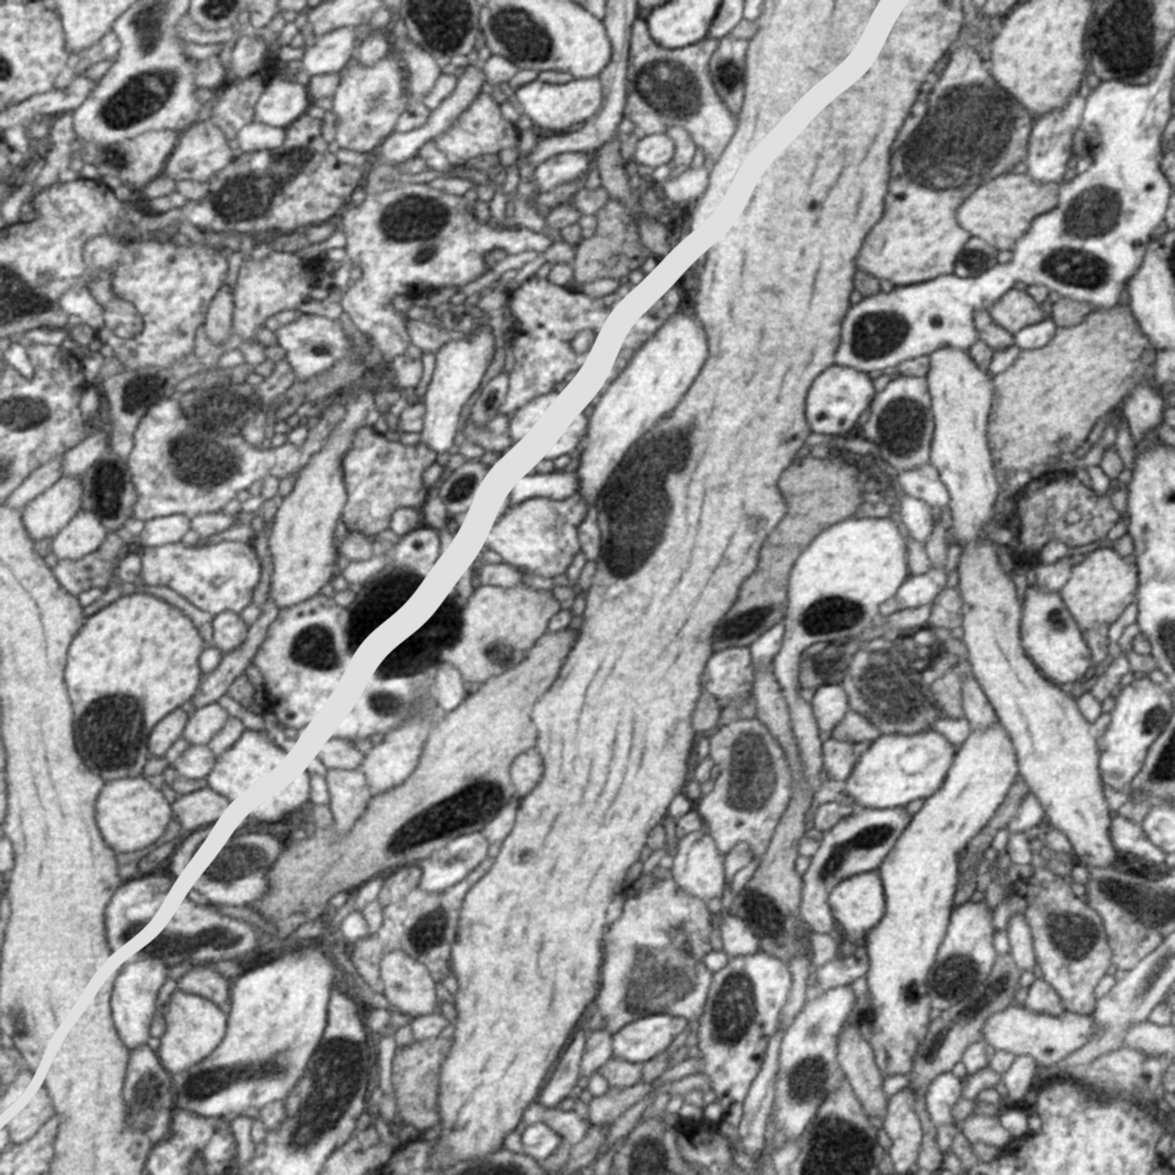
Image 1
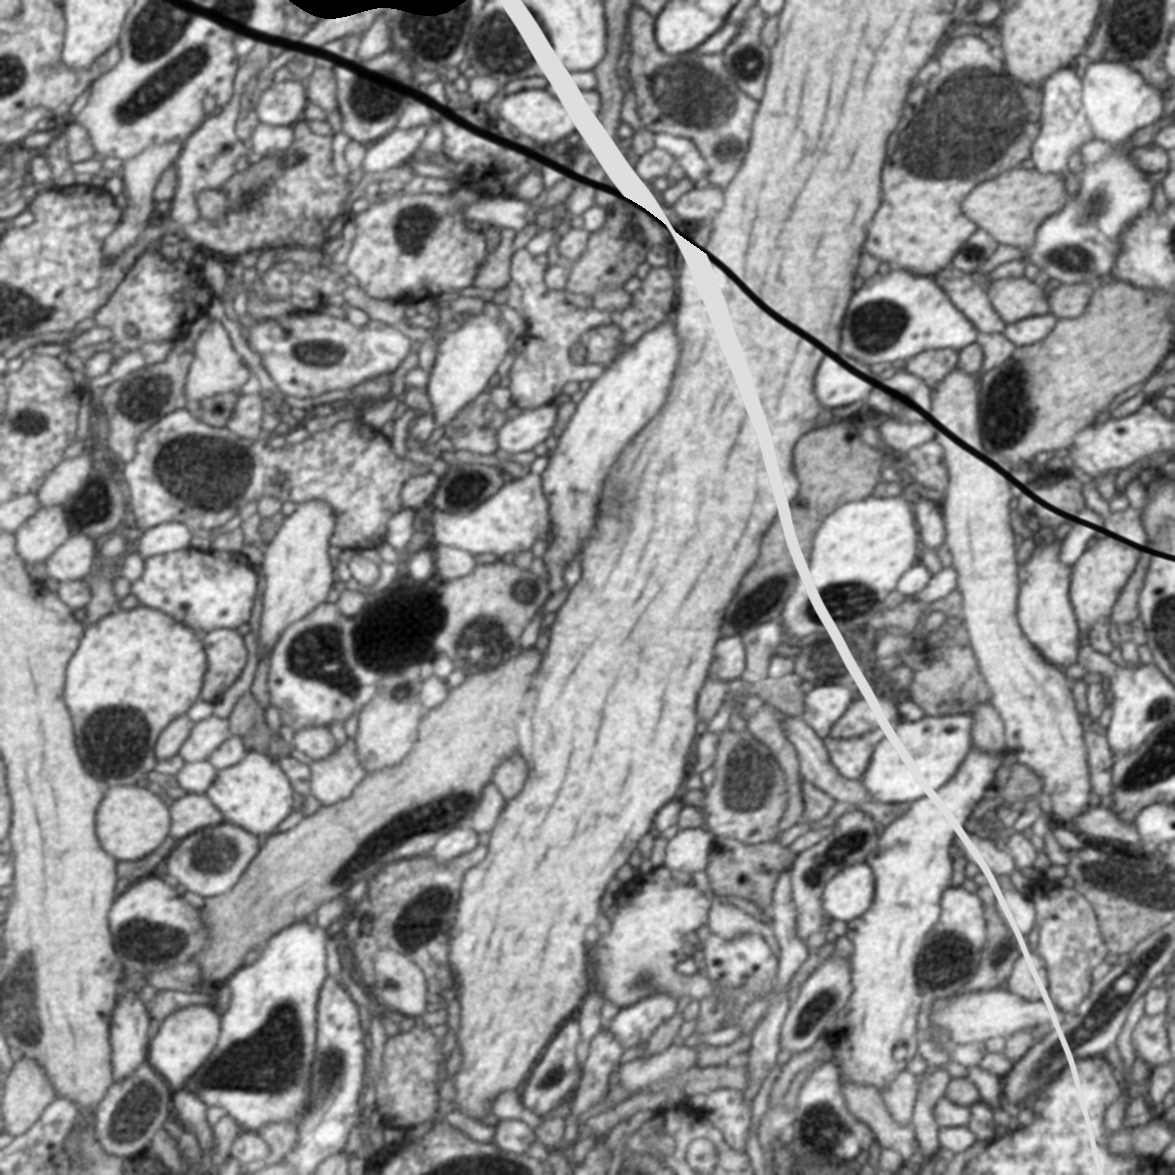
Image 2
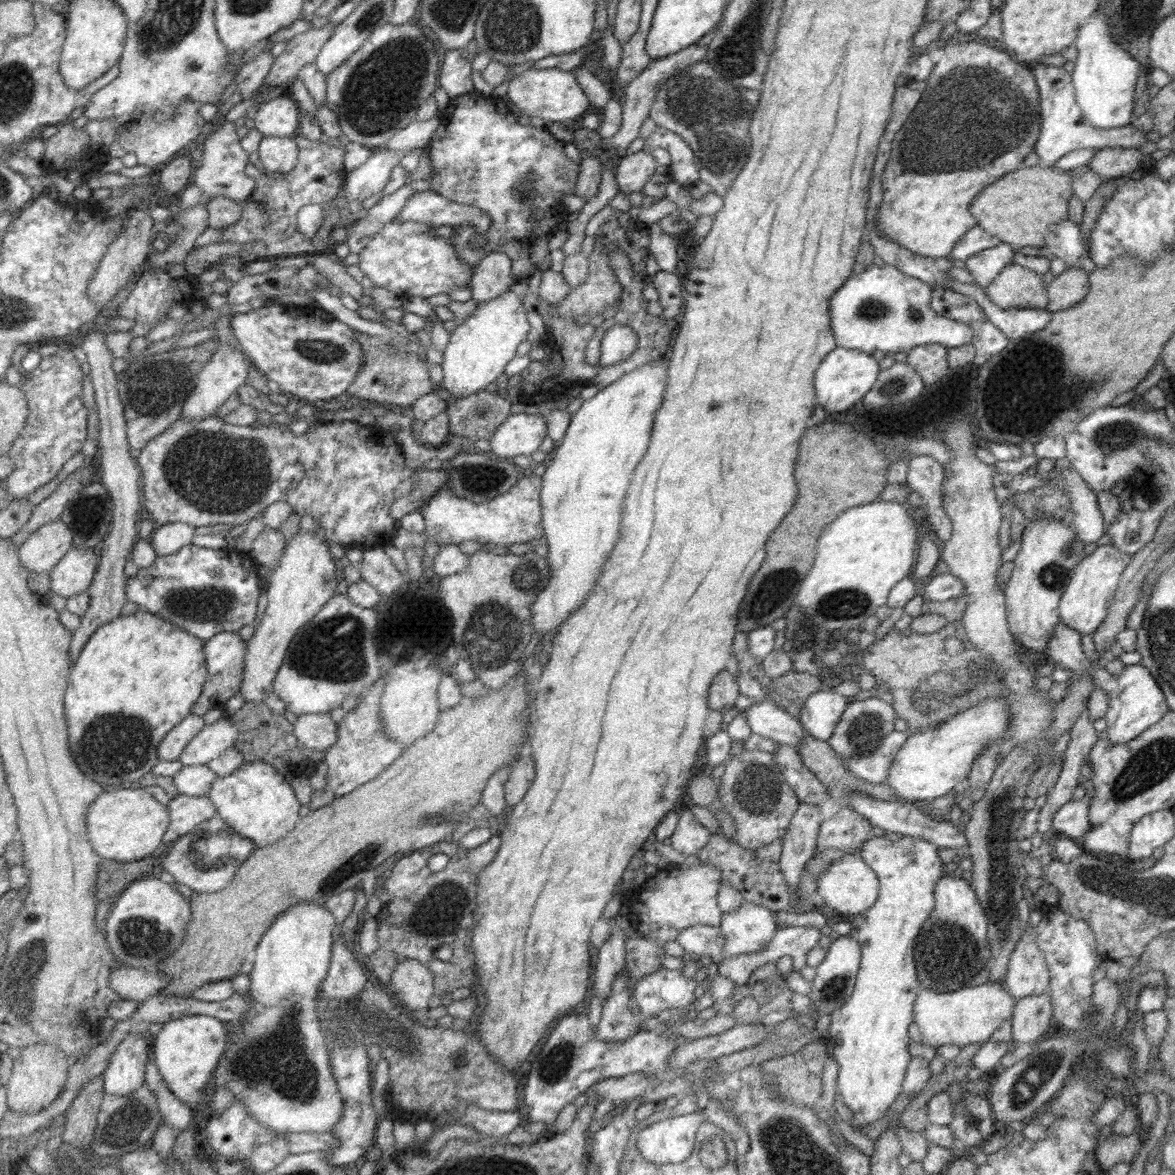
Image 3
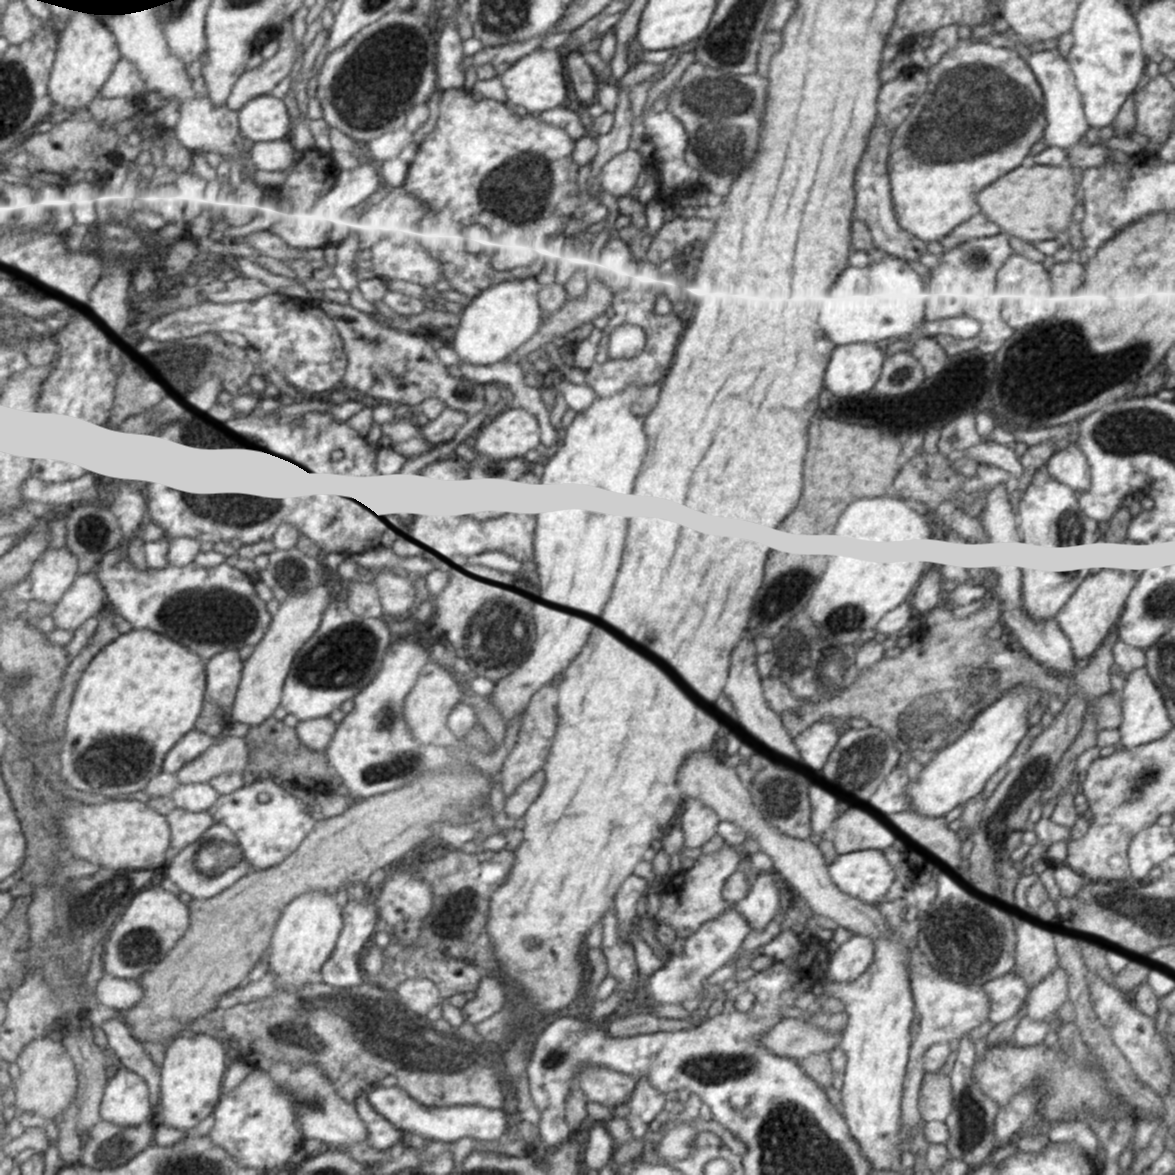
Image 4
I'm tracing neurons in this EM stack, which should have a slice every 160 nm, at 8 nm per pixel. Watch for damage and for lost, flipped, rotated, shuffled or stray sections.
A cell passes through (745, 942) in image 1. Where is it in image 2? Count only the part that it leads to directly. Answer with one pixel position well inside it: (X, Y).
(728, 921)

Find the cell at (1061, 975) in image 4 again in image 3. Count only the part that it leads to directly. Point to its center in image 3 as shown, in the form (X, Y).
(1032, 1015)

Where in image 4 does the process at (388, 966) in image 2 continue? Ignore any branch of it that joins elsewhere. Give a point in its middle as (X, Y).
(420, 996)

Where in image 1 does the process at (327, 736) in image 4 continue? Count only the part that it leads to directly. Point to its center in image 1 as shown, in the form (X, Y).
(336, 754)

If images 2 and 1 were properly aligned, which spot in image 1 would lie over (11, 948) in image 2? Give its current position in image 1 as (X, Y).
(9, 943)

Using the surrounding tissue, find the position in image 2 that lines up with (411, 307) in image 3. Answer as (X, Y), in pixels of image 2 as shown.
(405, 305)

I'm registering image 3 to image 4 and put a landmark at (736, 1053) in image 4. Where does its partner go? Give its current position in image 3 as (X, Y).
(728, 1053)

